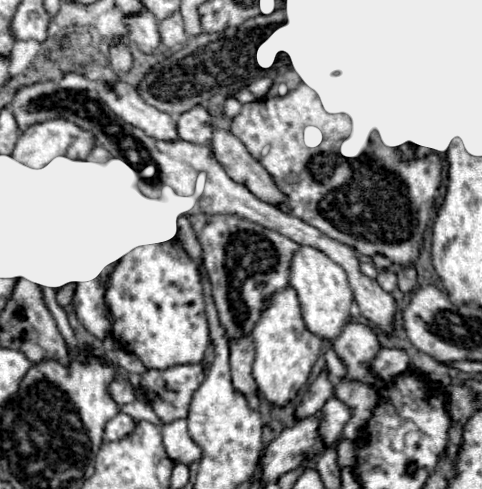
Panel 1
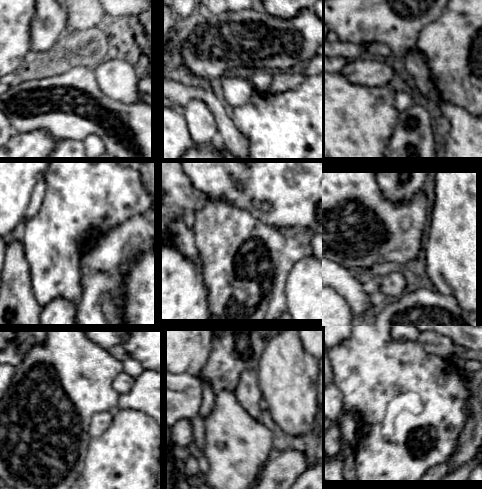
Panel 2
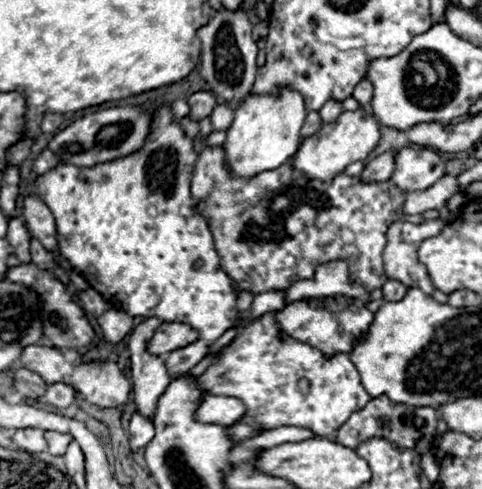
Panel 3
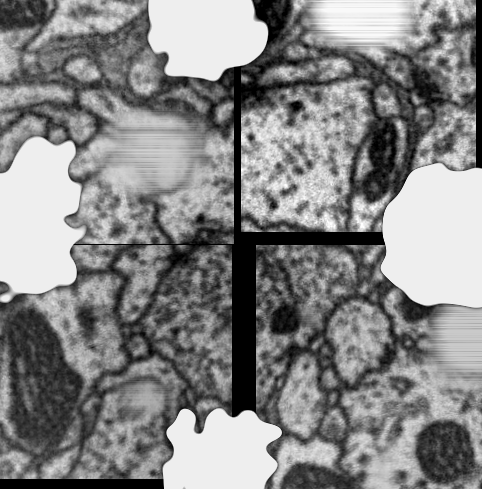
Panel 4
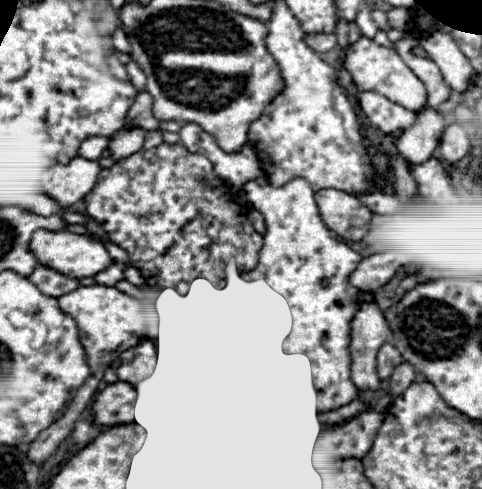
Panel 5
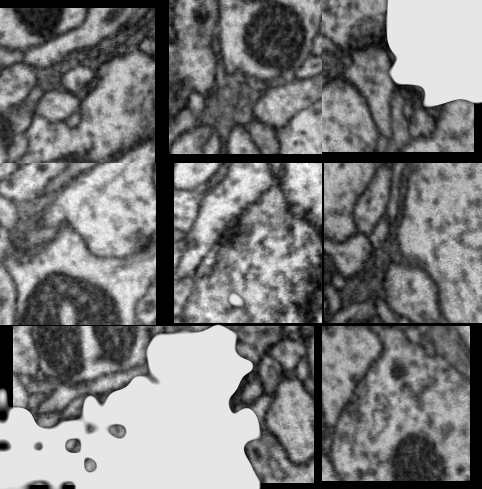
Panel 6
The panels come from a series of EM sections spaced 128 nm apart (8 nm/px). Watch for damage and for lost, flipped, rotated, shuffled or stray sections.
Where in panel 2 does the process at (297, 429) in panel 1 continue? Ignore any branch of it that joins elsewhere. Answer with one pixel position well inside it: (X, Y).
(286, 469)

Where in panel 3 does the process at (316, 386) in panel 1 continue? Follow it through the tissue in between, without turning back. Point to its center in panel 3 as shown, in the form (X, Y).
(313, 121)

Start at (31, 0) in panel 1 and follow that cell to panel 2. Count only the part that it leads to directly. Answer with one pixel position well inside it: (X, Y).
(50, 20)

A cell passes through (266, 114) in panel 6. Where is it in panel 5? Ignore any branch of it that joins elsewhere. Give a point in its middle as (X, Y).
(368, 330)

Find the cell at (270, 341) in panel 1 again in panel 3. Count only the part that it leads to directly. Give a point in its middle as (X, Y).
(352, 136)

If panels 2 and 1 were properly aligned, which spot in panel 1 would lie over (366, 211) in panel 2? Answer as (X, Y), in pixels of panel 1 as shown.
(370, 198)

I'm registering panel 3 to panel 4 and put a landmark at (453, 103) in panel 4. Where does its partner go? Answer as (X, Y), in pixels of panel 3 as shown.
(28, 107)

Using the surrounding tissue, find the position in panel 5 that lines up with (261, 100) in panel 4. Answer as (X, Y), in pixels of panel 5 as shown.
(359, 312)

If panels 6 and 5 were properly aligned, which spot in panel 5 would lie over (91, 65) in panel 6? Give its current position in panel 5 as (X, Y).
(466, 151)

